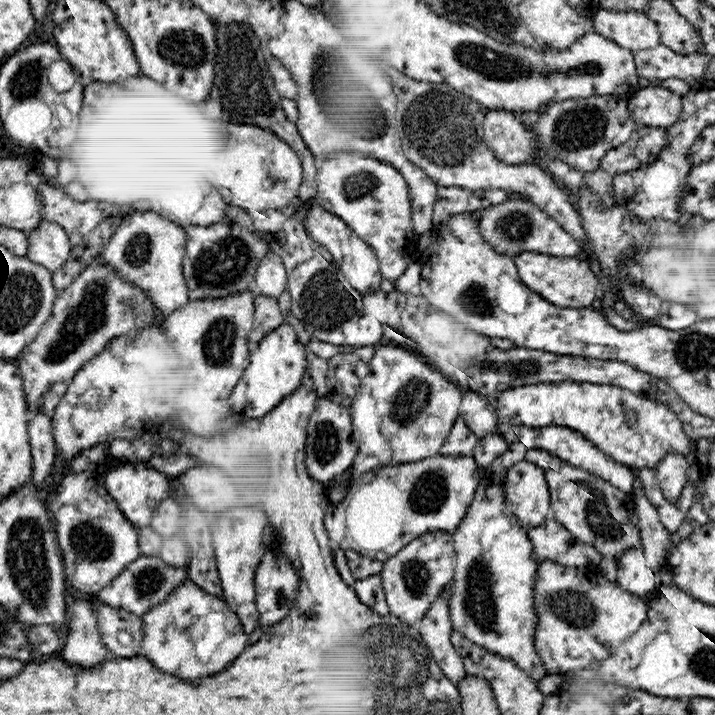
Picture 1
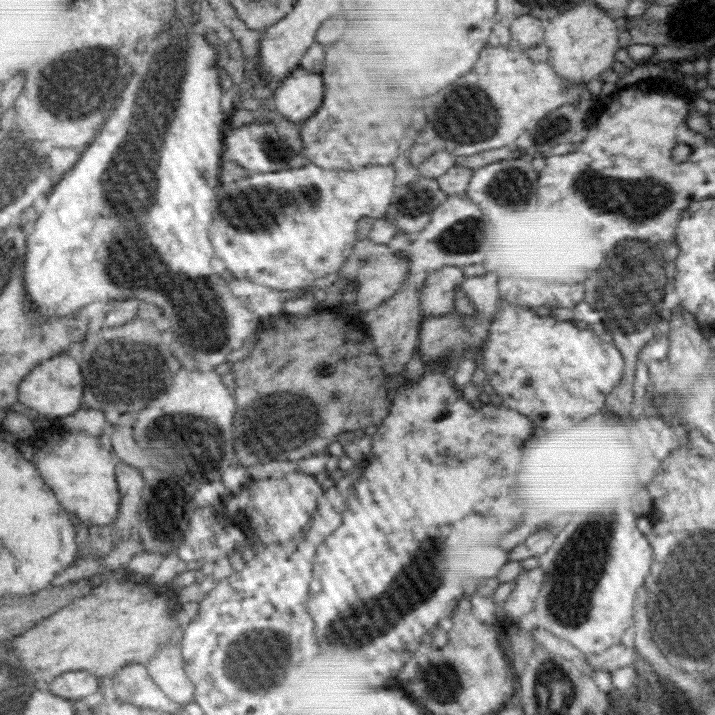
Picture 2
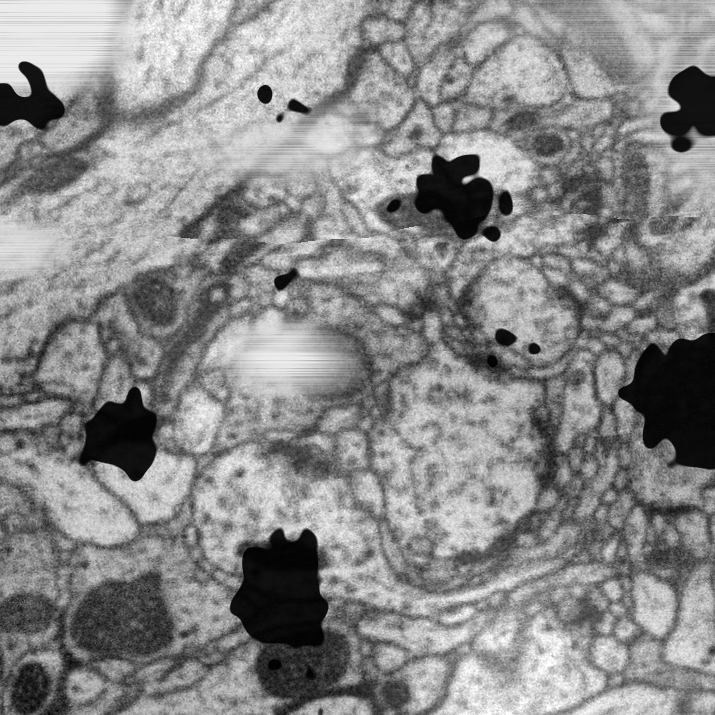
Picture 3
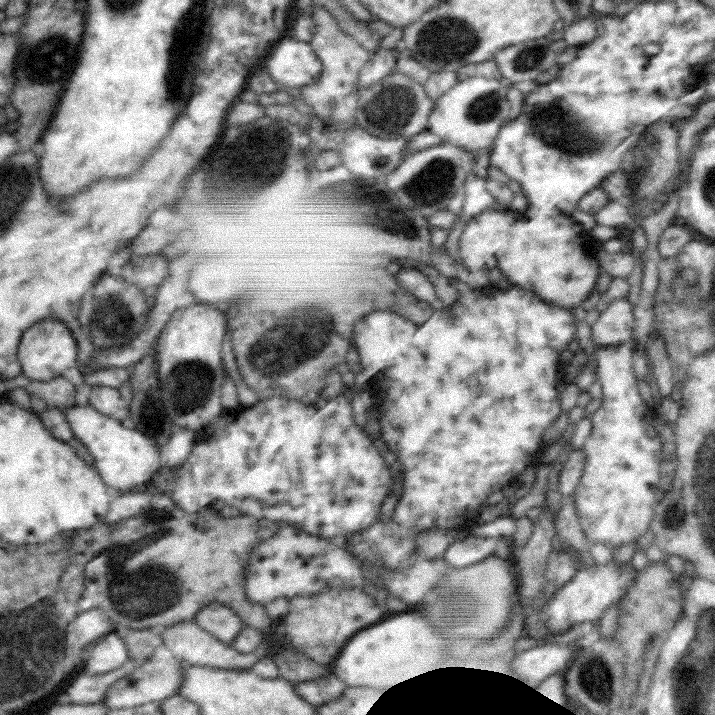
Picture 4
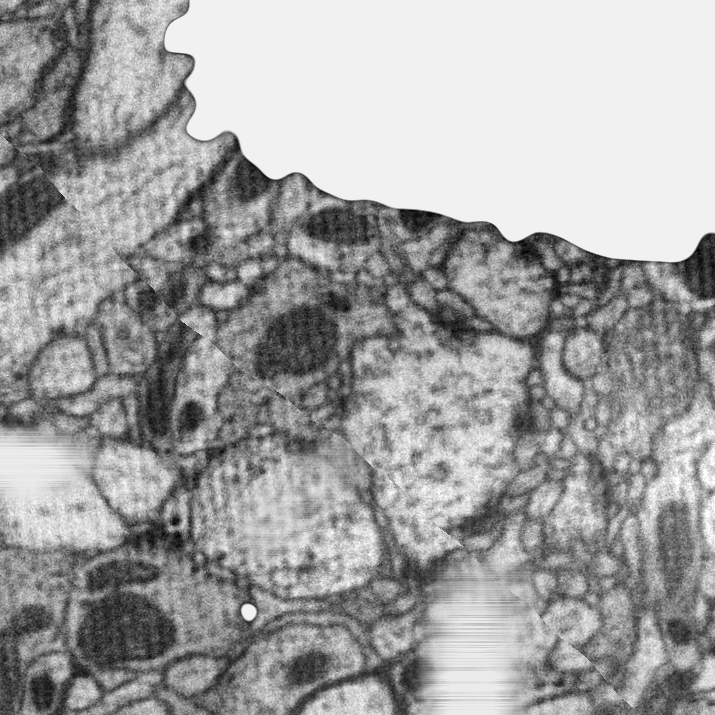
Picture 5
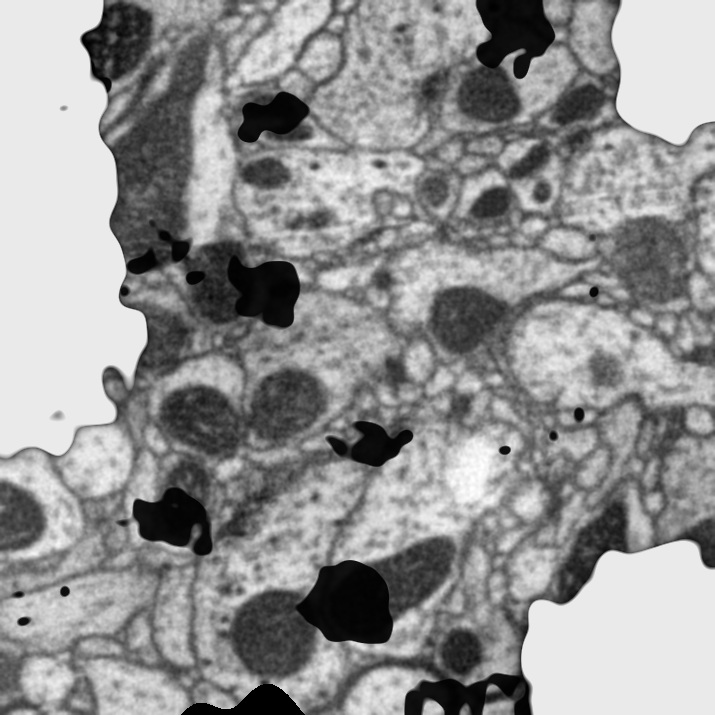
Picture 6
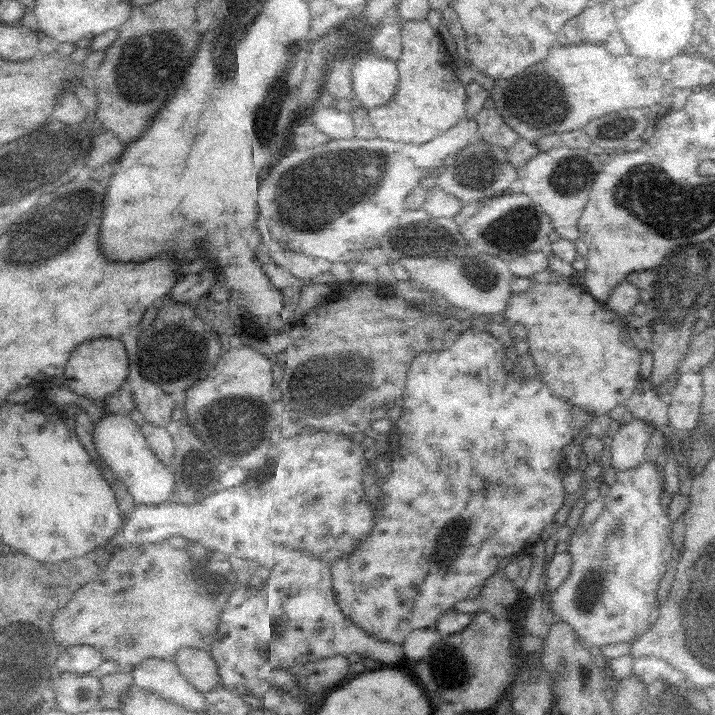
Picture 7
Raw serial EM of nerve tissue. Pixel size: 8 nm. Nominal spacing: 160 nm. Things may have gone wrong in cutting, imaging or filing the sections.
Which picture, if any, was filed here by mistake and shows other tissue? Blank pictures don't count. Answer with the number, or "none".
1

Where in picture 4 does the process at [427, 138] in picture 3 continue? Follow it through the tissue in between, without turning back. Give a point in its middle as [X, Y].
[398, 107]

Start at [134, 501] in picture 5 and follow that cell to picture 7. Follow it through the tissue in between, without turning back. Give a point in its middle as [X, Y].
[120, 443]

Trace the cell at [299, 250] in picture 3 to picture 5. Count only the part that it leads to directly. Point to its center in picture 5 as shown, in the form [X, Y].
[295, 197]

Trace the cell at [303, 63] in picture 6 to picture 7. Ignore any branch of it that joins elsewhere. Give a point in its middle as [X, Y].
[375, 79]

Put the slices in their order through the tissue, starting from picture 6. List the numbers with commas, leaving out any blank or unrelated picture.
6, 2, 7, 4, 5, 3

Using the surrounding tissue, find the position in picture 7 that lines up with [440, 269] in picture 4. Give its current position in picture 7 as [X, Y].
[506, 320]

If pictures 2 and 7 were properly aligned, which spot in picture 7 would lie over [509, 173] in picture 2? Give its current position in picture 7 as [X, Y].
[565, 168]

